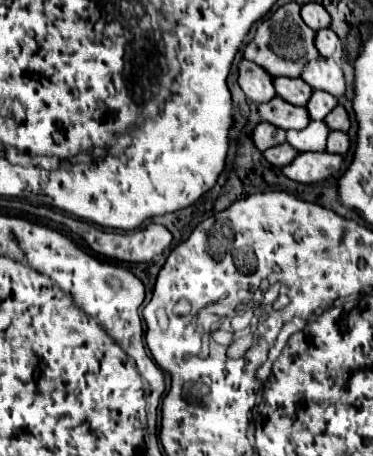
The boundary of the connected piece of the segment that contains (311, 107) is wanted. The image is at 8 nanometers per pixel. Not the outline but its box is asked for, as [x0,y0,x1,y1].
[306,91,336,119]

